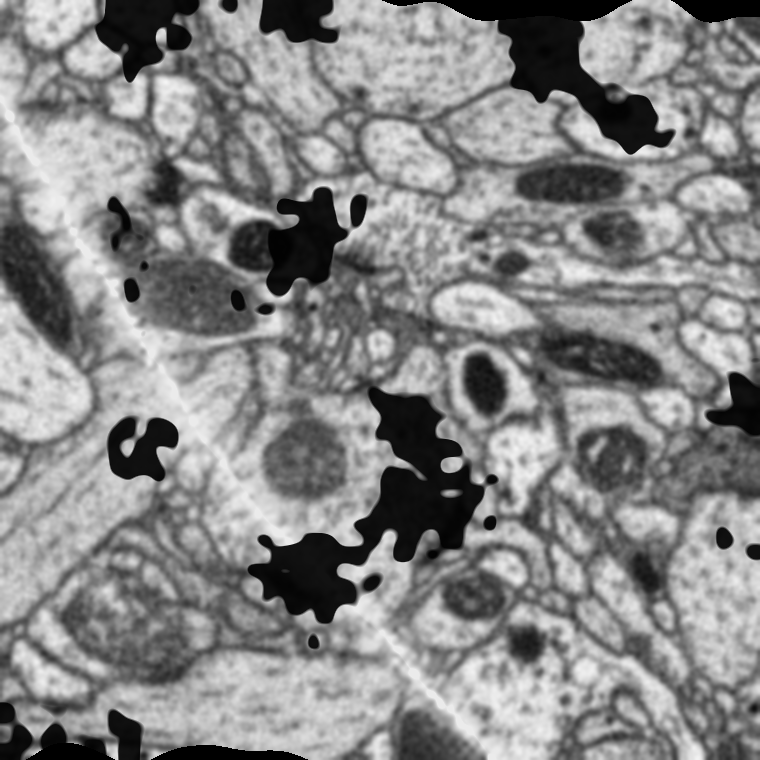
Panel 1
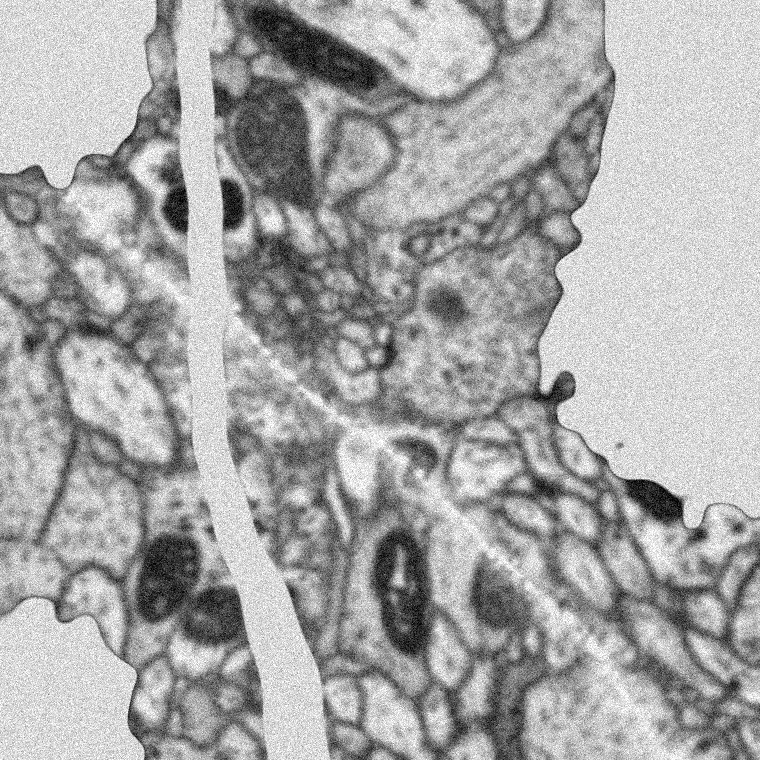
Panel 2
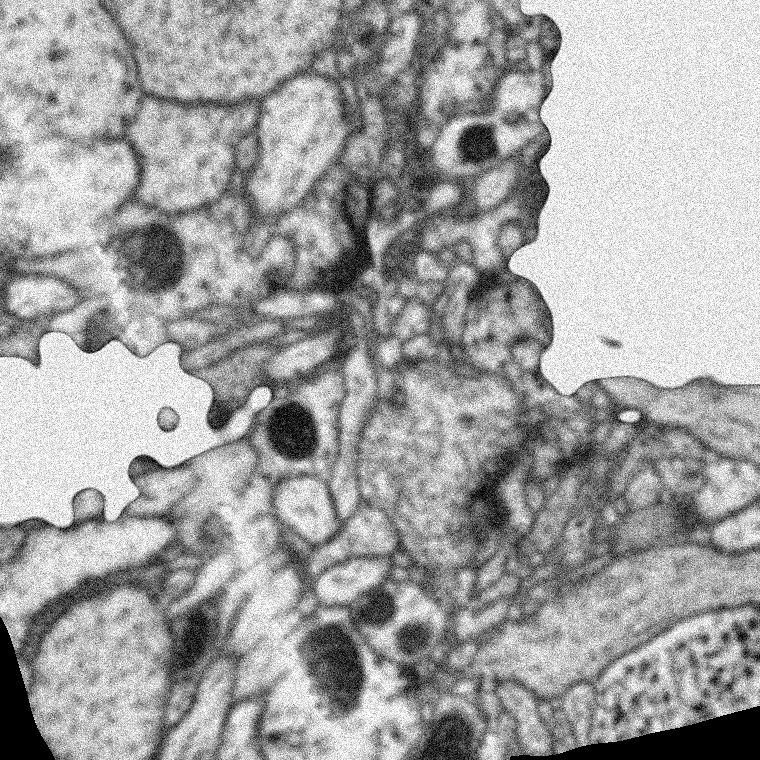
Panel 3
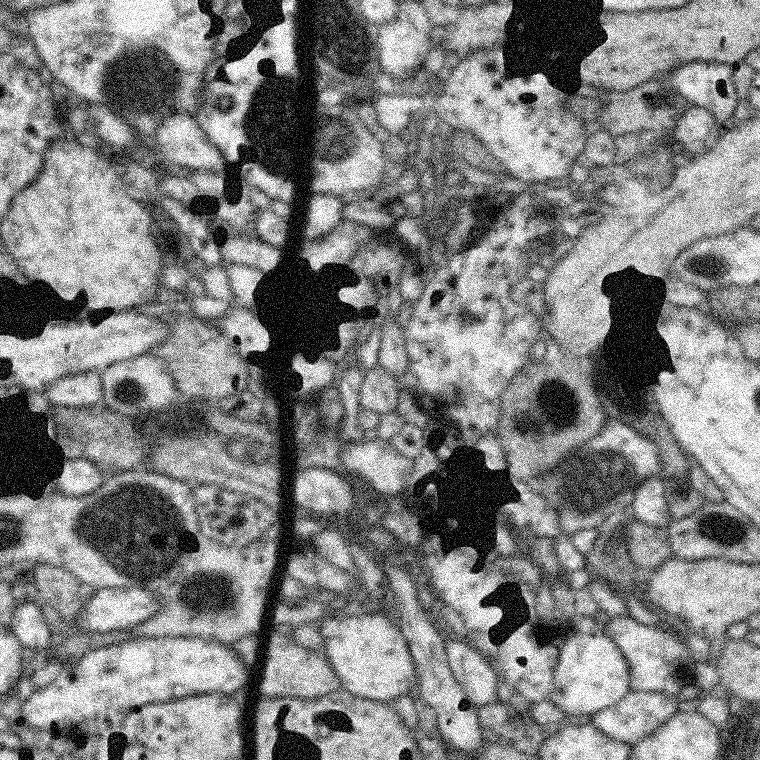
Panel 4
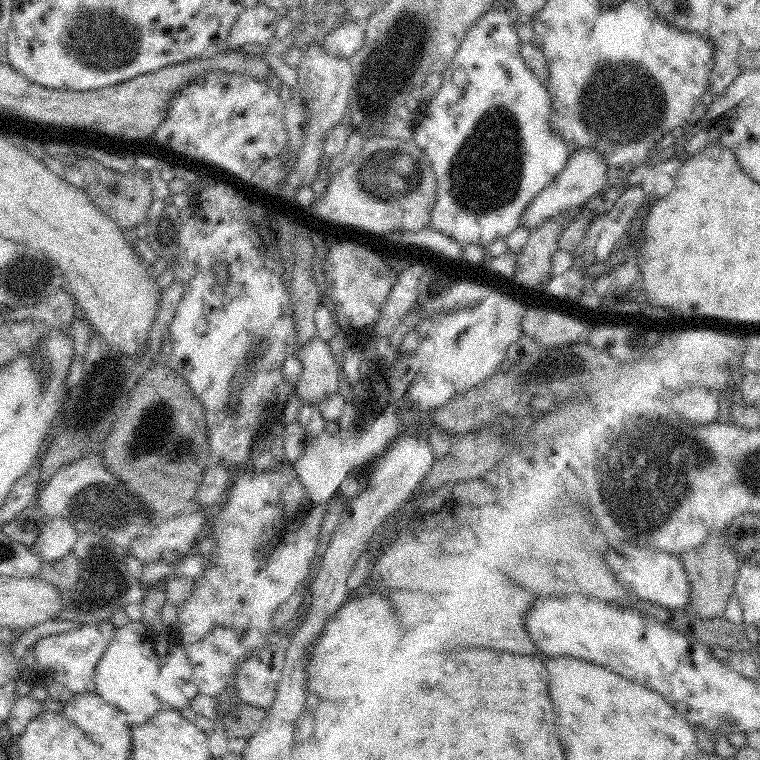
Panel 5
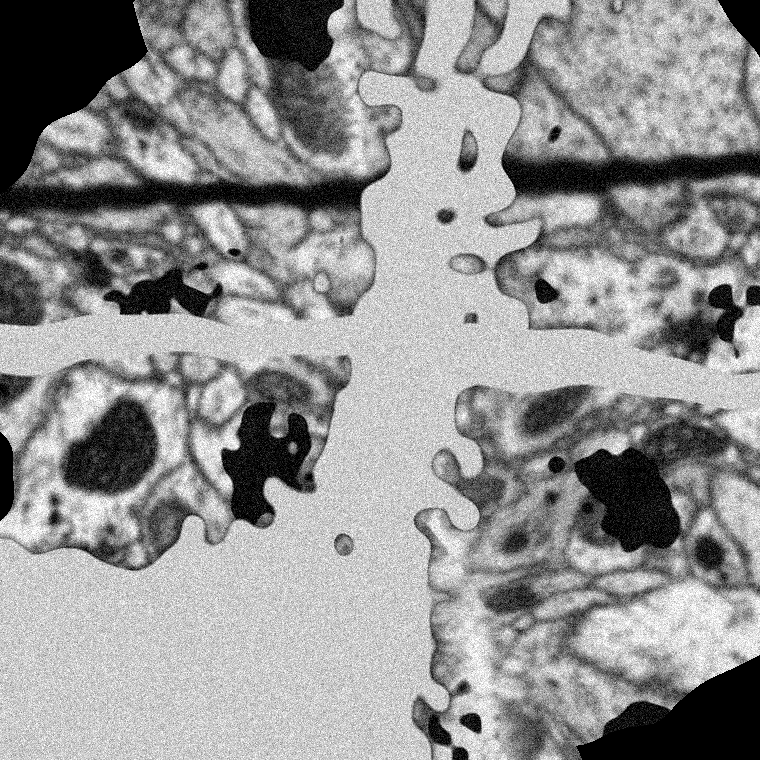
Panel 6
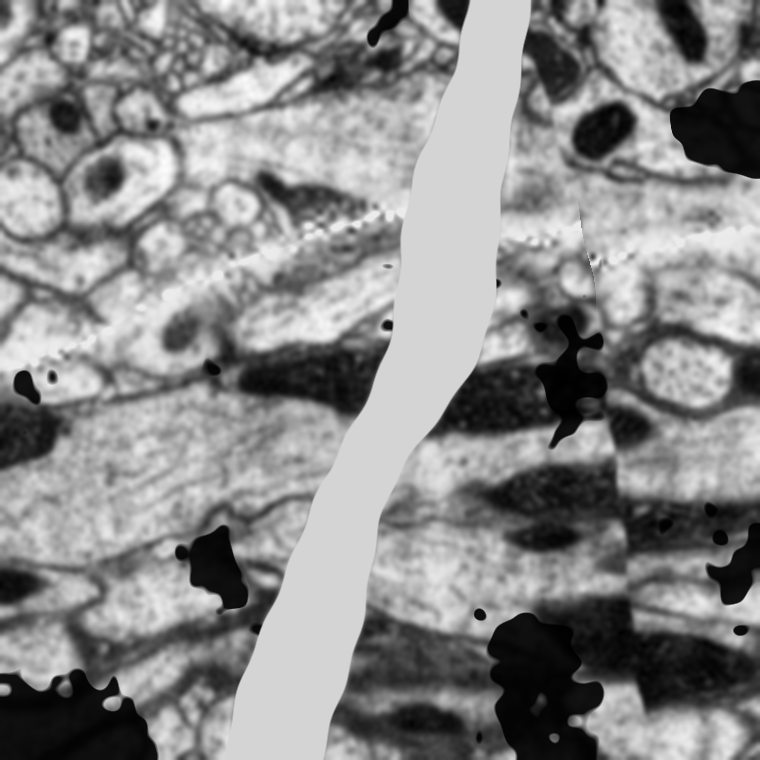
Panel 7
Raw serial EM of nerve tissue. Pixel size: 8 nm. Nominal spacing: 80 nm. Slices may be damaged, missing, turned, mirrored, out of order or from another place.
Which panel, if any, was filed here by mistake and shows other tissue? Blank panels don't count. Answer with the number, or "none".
7

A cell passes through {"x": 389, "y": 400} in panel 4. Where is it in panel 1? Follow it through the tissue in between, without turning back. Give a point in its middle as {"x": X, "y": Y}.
{"x": 358, "y": 363}

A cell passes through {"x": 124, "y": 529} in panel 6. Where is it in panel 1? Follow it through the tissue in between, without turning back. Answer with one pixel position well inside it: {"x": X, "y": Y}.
{"x": 514, "y": 699}

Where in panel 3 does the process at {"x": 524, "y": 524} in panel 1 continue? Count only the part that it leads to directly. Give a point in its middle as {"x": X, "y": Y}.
{"x": 369, "y": 532}

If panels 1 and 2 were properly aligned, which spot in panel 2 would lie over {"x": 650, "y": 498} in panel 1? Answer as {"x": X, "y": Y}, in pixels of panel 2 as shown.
{"x": 537, "y": 647}

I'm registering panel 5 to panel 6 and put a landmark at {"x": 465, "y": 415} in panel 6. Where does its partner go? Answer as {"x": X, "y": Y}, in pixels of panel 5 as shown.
{"x": 292, "y": 455}

